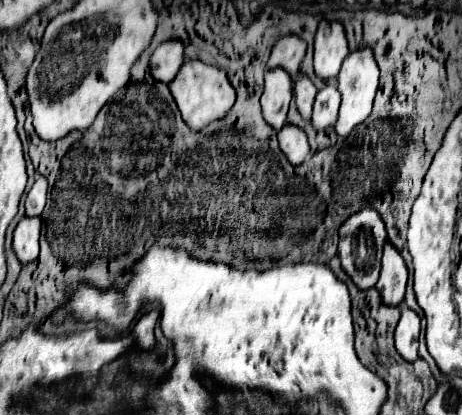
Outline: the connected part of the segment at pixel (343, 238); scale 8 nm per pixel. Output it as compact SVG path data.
M352 215L348 221L340 227L340 245L338 255L342 261L342 269L348 273L348 277L354 281L354 285L360 291L368 291L376 285L380 275L380 257L382 247L386 243L386 229L384 221L378 215Z

